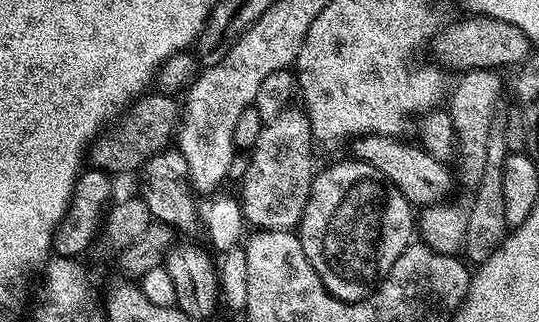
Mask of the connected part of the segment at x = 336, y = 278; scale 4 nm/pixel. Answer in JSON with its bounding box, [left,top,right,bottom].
[297,160,417,302]

